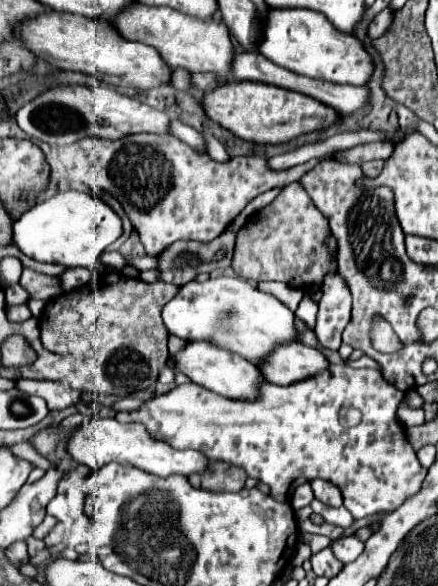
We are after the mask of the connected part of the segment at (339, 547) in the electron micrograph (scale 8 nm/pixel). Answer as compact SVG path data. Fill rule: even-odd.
M345 536L345 538L337 540L335 544L331 544L331 550L337 556L337 560L341 560L343 564L349 564L361 556L363 542L359 542L355 536Z

